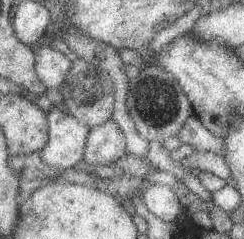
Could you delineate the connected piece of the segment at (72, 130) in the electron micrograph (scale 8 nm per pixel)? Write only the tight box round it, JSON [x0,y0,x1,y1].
[42,106,92,171]

